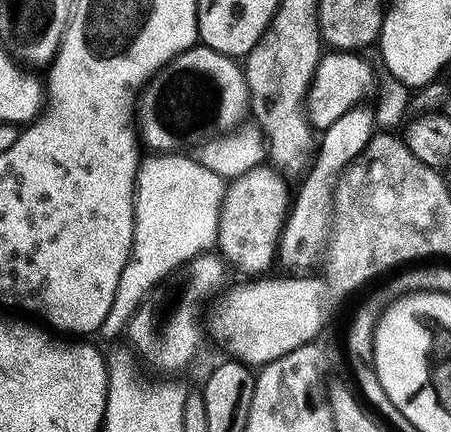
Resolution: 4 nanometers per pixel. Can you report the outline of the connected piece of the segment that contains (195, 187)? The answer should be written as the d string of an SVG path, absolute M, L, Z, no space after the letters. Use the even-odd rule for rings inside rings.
M183 152L175 153L156 153L155 155L145 156L140 162L140 169L136 172L136 206L134 207L134 237L132 239L132 254L130 255L126 267L122 271L122 277L118 279L118 291L114 291L114 301L110 307L110 311L106 311L106 319L102 323L102 327L98 331L99 336L116 337L125 332L128 321L133 313L140 308L145 300L144 293L148 293L160 280L171 278L180 266L187 264L188 261L194 260L200 254L207 254L209 250L215 246L216 236L218 235L218 223L220 222L220 208L222 207L222 199L224 198L224 190L226 188L225 178L219 177L214 171L204 167L202 163L197 161L195 156L183 157Z

